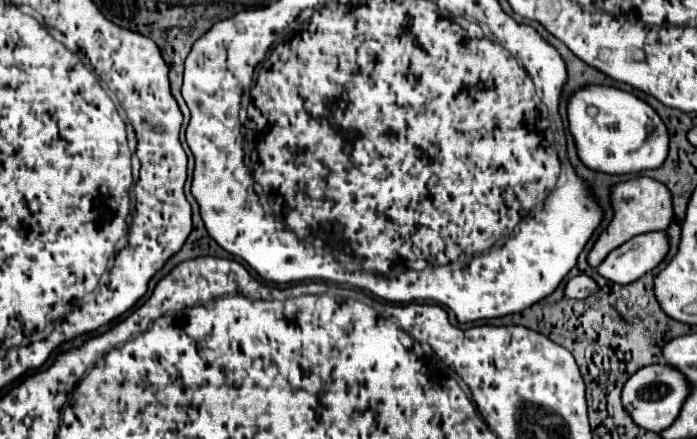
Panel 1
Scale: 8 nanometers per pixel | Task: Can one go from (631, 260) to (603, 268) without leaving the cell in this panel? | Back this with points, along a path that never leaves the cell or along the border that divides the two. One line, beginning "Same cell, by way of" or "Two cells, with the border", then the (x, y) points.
Same cell, by way of (619, 273)

